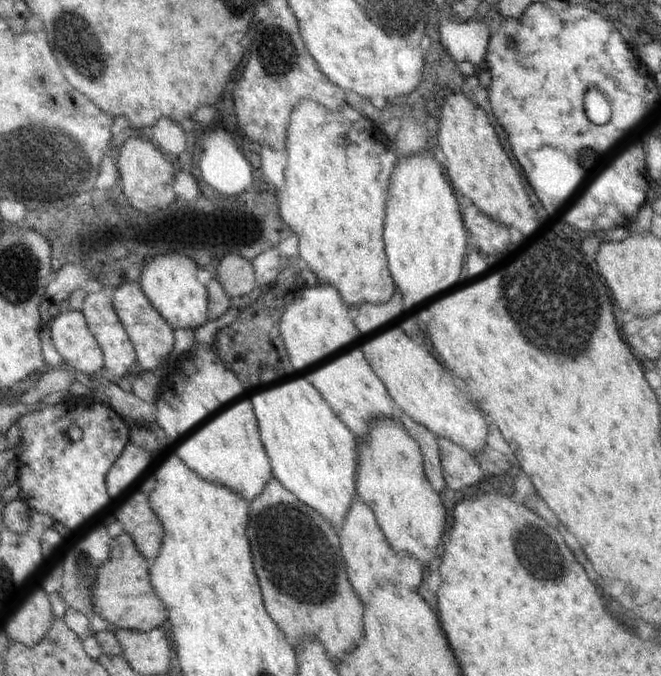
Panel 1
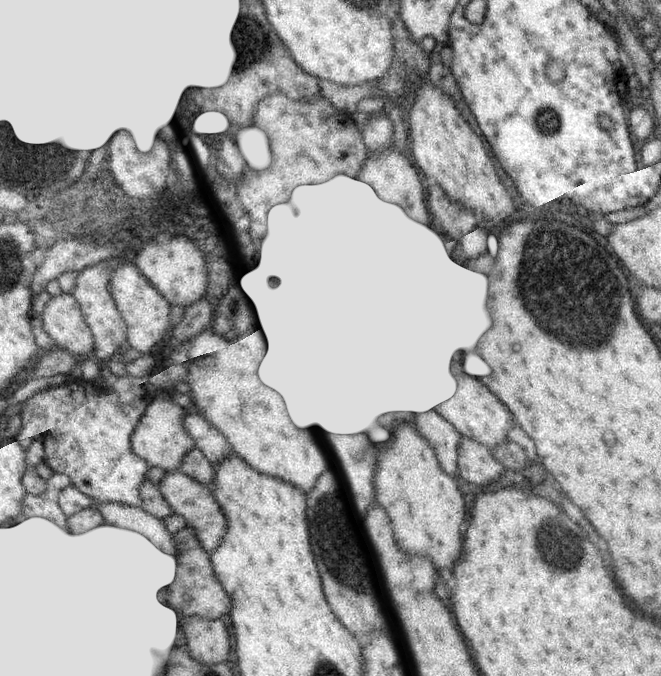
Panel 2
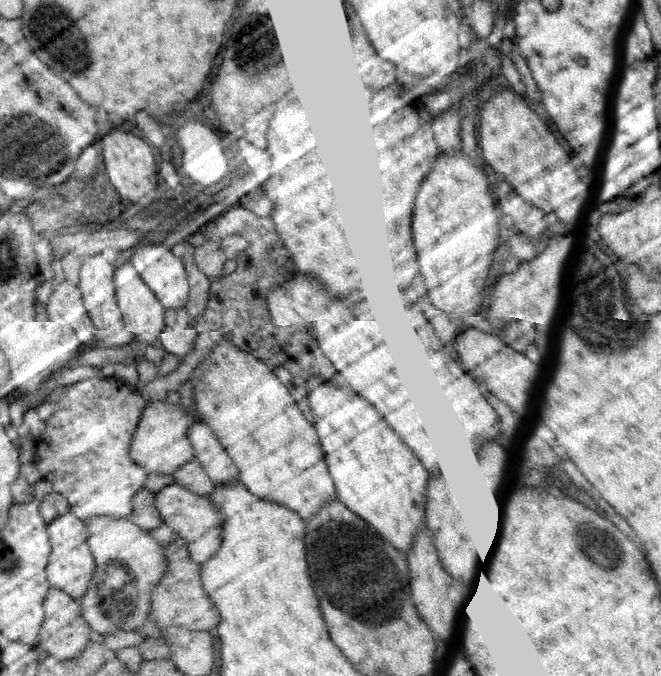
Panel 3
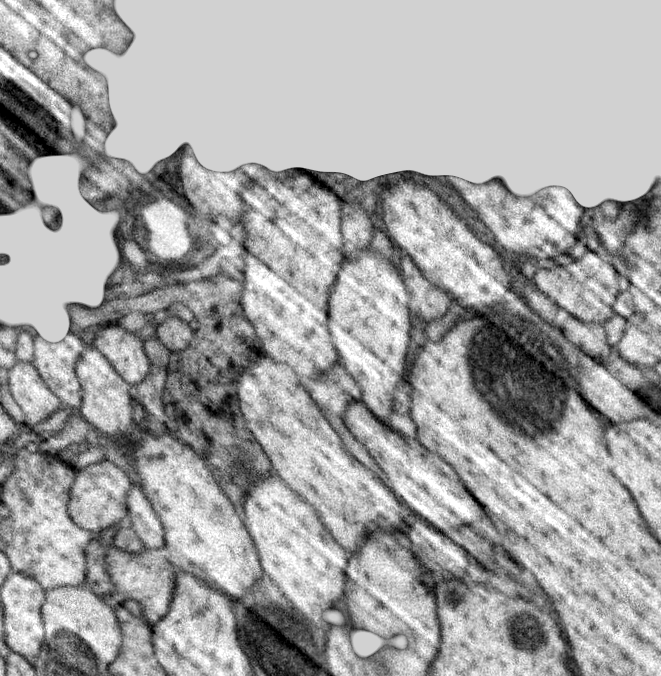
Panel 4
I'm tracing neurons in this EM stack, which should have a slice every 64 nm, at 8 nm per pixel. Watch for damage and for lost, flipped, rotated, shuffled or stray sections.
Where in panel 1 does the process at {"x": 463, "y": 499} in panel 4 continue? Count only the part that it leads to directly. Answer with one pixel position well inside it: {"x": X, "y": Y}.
{"x": 418, "y": 385}

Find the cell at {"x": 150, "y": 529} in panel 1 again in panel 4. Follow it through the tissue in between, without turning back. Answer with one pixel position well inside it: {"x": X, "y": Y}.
{"x": 148, "y": 577}

